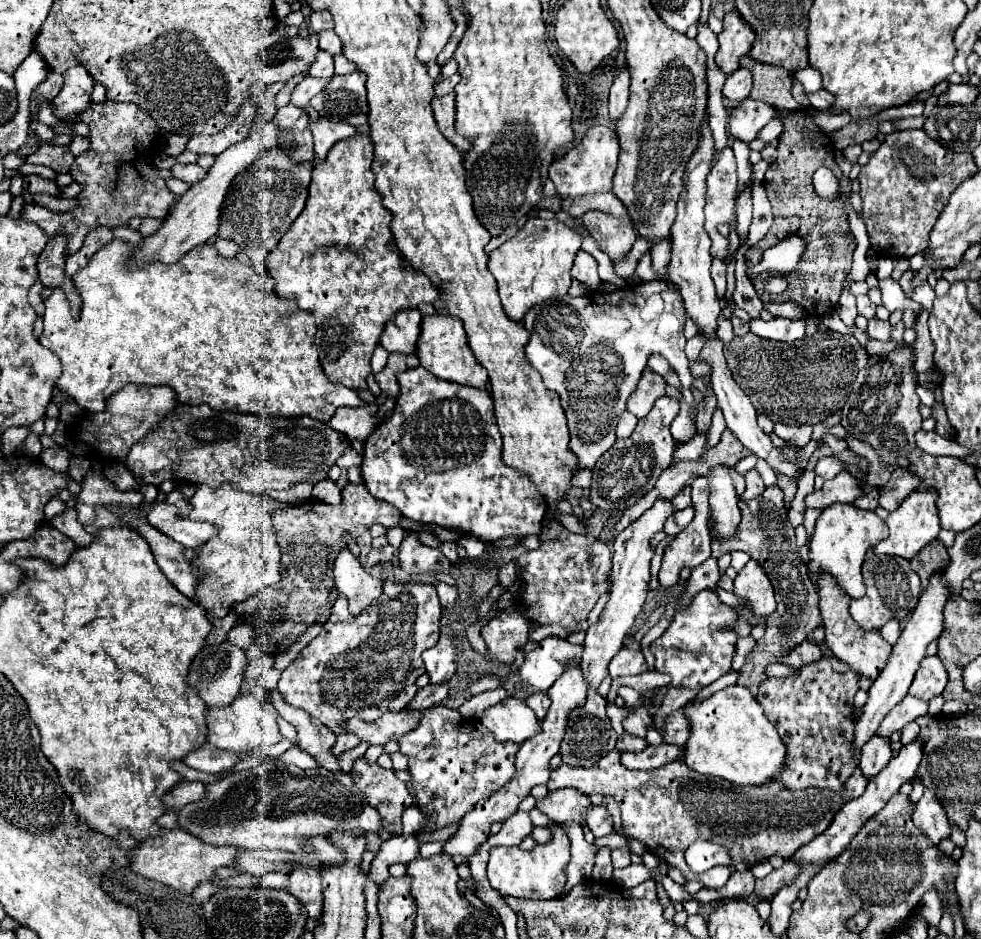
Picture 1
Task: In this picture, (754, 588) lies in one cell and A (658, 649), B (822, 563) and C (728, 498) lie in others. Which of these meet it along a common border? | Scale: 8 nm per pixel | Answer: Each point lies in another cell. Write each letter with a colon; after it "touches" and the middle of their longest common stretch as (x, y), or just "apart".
A: touches (734, 613)
B: apart
C: apart

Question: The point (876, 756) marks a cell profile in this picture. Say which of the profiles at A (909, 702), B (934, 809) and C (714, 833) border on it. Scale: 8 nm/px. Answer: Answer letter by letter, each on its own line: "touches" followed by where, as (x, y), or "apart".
A: touches (882, 737)
B: apart
C: touches (863, 774)

